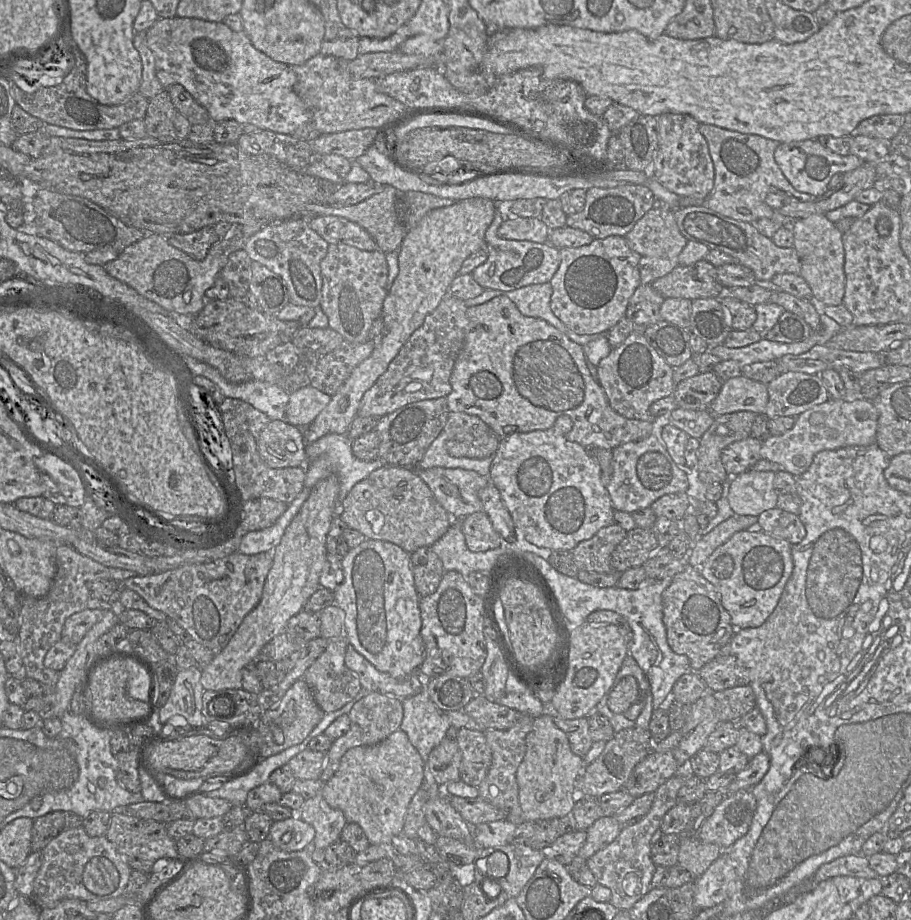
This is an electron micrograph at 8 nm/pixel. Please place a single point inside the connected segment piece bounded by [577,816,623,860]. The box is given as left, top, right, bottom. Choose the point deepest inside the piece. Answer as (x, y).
(603, 831)

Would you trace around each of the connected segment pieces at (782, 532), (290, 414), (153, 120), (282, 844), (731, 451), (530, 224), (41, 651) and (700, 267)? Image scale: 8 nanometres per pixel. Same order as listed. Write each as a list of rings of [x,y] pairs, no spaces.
[[[777,507],[766,510],[758,516],[757,528],[784,539],[791,545],[800,543],[806,535],[805,527],[799,516]]]
[[[310,384],[296,390],[289,396],[286,422],[299,428],[306,428],[329,404],[332,396]]]
[[[166,89],[149,99],[144,124],[147,136],[164,143],[177,140],[174,128],[176,109]]]
[[[294,814],[288,819],[274,821],[267,838],[279,849],[293,852],[310,849],[315,834],[313,826]]]
[[[748,437],[727,446],[721,453],[721,461],[728,475],[735,477],[761,460],[762,442]]]
[[[508,217],[497,230],[501,239],[540,244],[547,242],[548,234],[549,228],[539,218]]]
[[[58,545],[56,550],[56,574],[48,593],[41,598],[20,595],[21,625],[18,632],[18,650],[26,670],[26,677],[46,686],[55,687],[60,671],[44,666],[48,650],[61,639],[63,625],[68,617],[87,608],[90,584],[98,579],[124,582],[138,575],[136,572],[105,566],[79,553],[70,545]]]
[[[706,259],[690,266],[678,265],[667,275],[651,283],[664,299],[721,298],[724,288],[716,280],[716,271]]]

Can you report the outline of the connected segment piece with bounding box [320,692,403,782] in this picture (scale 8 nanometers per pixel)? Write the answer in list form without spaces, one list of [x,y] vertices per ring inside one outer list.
[[[370,692],[353,706],[349,713],[349,718],[351,725],[348,732],[335,739],[327,752],[327,761],[320,776],[323,782],[327,782],[334,775],[339,768],[343,755],[350,748],[378,744],[400,729],[403,719],[402,700],[378,692]]]

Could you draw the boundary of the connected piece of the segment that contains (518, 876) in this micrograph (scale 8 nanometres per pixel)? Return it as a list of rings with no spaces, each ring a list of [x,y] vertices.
[[[507,844],[479,849],[476,859],[484,861],[489,854],[494,852],[503,852],[508,857],[508,872],[497,881],[502,891],[506,892],[510,898],[516,898],[534,875],[544,860],[544,856],[540,850],[533,849],[526,844]]]

